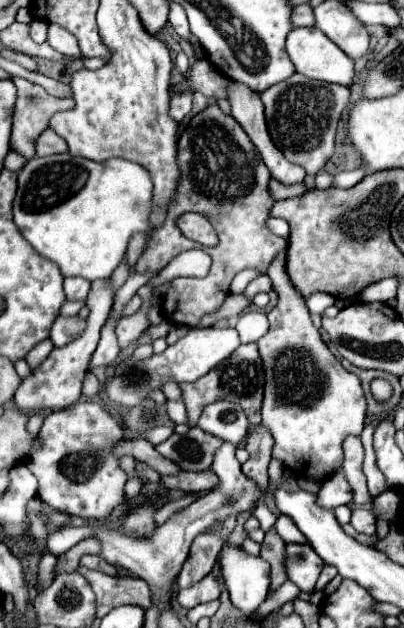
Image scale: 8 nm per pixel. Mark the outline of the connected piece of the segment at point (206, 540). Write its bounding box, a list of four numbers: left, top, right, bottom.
[178,522,224,588]

